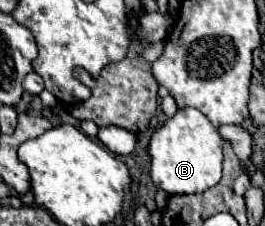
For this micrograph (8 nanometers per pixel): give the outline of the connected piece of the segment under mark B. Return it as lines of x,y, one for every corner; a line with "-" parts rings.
181,108
161,122
149,138
151,180
167,194
201,194
221,180
223,138
217,128
197,110

